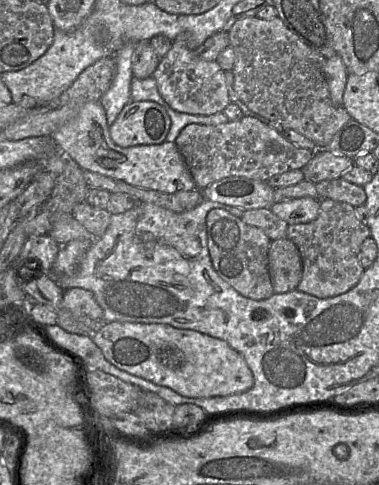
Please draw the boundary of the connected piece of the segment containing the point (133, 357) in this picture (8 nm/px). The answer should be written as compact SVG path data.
M109 322L92 335L105 359L120 370L167 387L187 398L228 396L249 390L253 374L229 344L191 329L162 323Z

